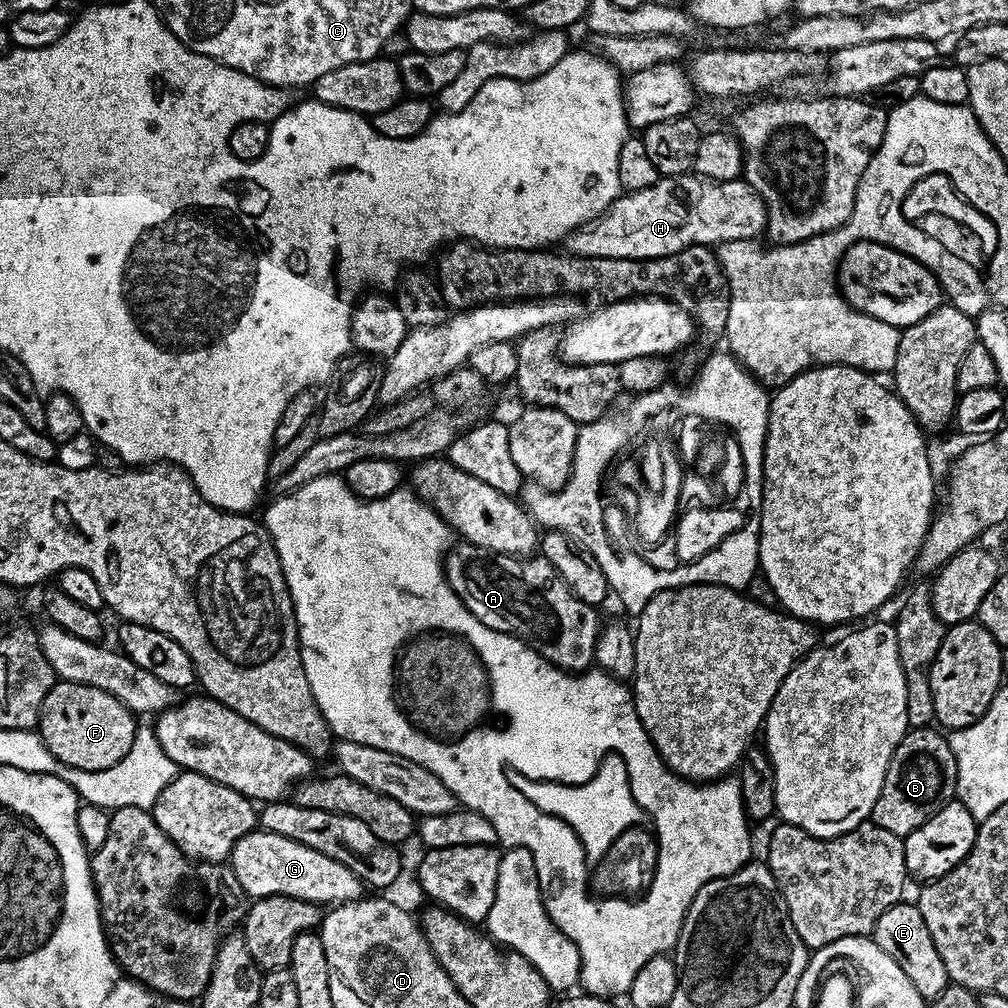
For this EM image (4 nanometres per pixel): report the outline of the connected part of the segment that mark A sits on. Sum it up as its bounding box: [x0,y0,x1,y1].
[444,542,602,674]

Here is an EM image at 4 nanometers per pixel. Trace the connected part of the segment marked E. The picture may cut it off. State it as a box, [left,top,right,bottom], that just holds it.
[870,902,950,1002]

